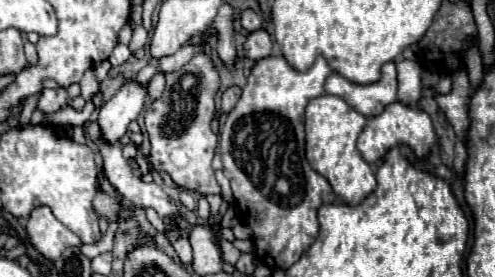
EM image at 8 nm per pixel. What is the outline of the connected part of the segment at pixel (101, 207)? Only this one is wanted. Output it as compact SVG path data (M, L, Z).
M97 192L95 202L93 202L93 208L95 208L97 216L105 216L107 220L117 220L119 218L119 212L123 210L119 198L111 198L105 192Z

